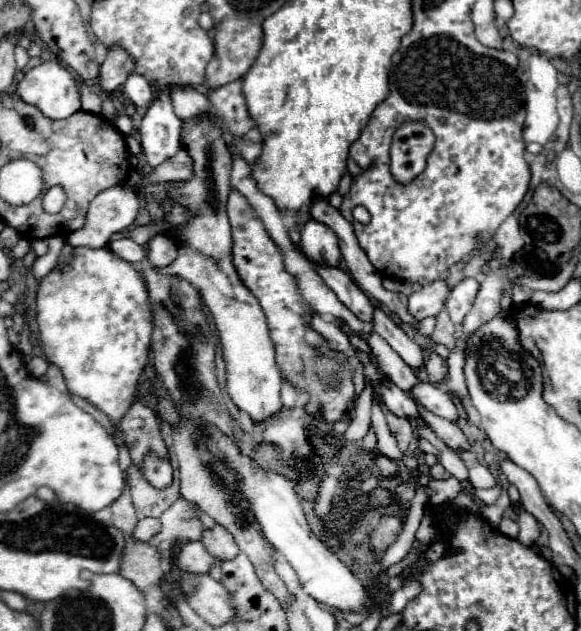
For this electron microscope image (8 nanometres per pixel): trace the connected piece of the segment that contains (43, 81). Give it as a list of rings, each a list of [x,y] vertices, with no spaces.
[[[47,61],[47,63],[41,63],[41,65],[29,69],[17,85],[17,95],[25,103],[35,105],[49,119],[65,119],[65,117],[71,117],[73,113],[77,113],[81,109],[77,81],[69,73],[69,69],[57,61]]]

